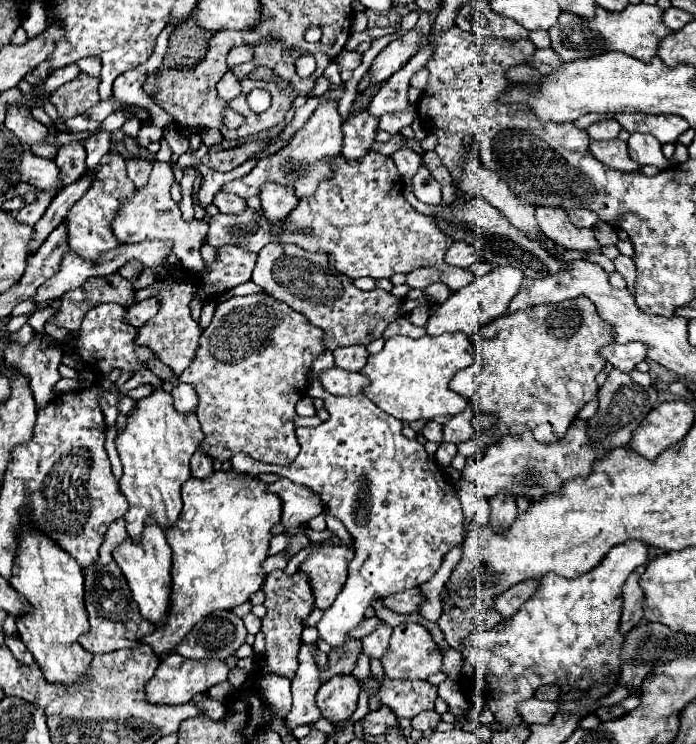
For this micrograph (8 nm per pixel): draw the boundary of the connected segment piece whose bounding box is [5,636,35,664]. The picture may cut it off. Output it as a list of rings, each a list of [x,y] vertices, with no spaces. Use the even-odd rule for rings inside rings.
[[[7,636],[7,638],[5,638],[5,646],[13,652],[13,656],[15,656],[19,662],[23,662],[23,664],[31,664],[31,662],[35,662],[35,660],[33,660],[33,654],[27,650],[27,646],[25,646],[19,638]]]

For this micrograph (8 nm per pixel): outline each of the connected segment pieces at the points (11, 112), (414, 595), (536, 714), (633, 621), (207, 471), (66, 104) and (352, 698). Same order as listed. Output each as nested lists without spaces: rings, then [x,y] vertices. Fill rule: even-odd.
[[[17,104],[17,106],[7,106],[7,116],[5,116],[5,126],[11,130],[21,142],[33,144],[33,142],[43,142],[47,138],[47,128],[37,122],[31,116],[31,108],[27,104]]]
[[[415,588],[415,590],[403,590],[403,592],[383,598],[383,606],[397,614],[411,614],[411,612],[419,610],[419,604],[423,600],[425,600],[423,594],[419,592],[419,588]]]
[[[529,698],[527,702],[519,704],[519,712],[521,712],[525,724],[529,724],[529,726],[531,724],[549,724],[561,712],[561,704]]]
[[[633,572],[623,584],[623,616],[621,616],[621,632],[627,634],[643,620],[643,590],[637,584],[639,574]]]
[[[195,452],[193,458],[191,458],[191,474],[193,474],[193,478],[207,478],[207,476],[211,476],[211,472],[213,472],[213,462],[207,456]]]
[[[81,72],[79,78],[51,92],[51,104],[57,108],[61,118],[79,116],[99,102],[97,86],[99,86],[99,78]]]
[[[345,674],[333,678],[331,682],[321,684],[315,702],[317,708],[321,710],[321,716],[331,724],[337,724],[347,720],[355,712],[357,698],[359,698],[359,684],[355,682],[353,676]]]

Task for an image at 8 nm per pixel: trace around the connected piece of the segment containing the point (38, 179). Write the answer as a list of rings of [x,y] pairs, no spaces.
[[[25,150],[21,154],[19,164],[19,180],[25,184],[31,184],[35,188],[51,188],[59,184],[59,168],[53,160],[45,160],[41,156],[31,154]]]

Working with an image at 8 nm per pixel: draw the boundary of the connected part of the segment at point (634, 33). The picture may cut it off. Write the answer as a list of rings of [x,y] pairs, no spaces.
[[[643,2],[637,6],[629,4],[621,12],[607,12],[601,6],[597,6],[593,20],[581,18],[571,12],[561,12],[557,24],[551,26],[547,32],[551,38],[551,48],[561,56],[563,62],[589,58],[609,50],[625,52],[629,56],[635,56],[637,60],[647,62],[657,54],[657,44],[671,32],[667,30],[667,26],[663,26],[661,16],[663,16],[663,10],[659,6],[649,6]]]

